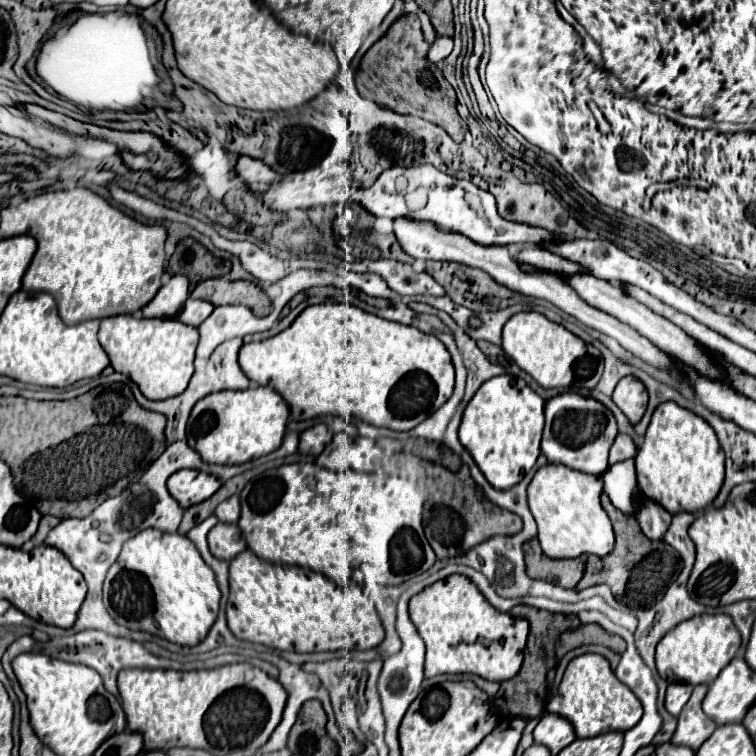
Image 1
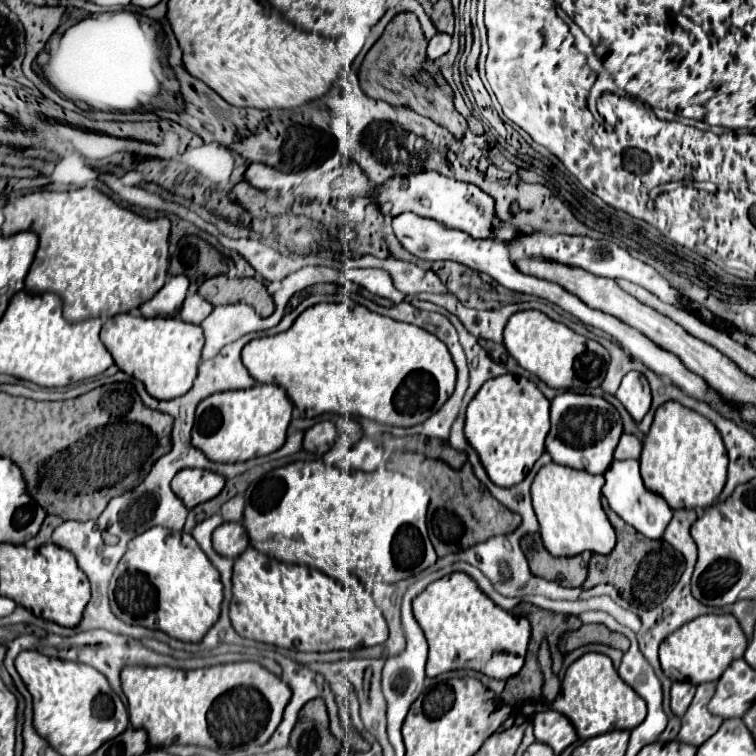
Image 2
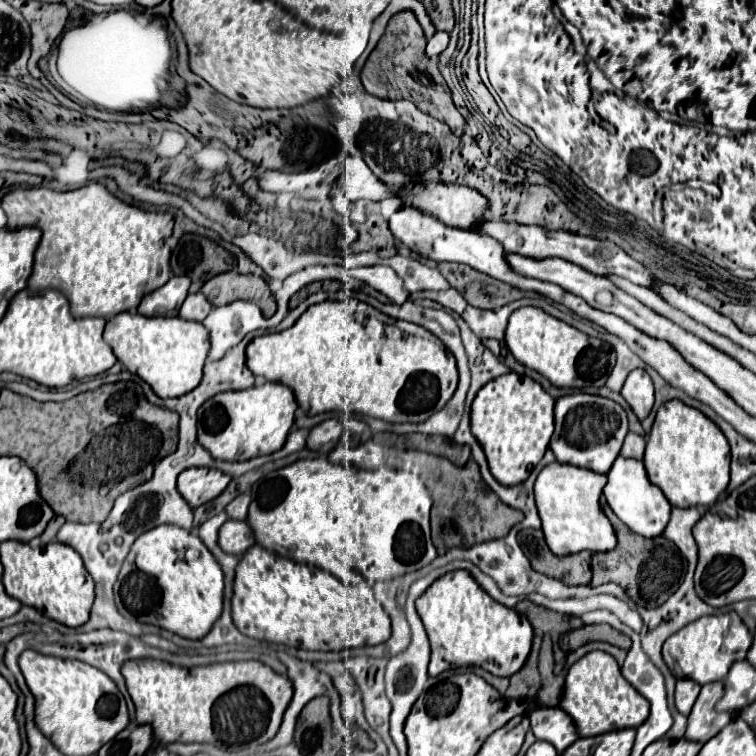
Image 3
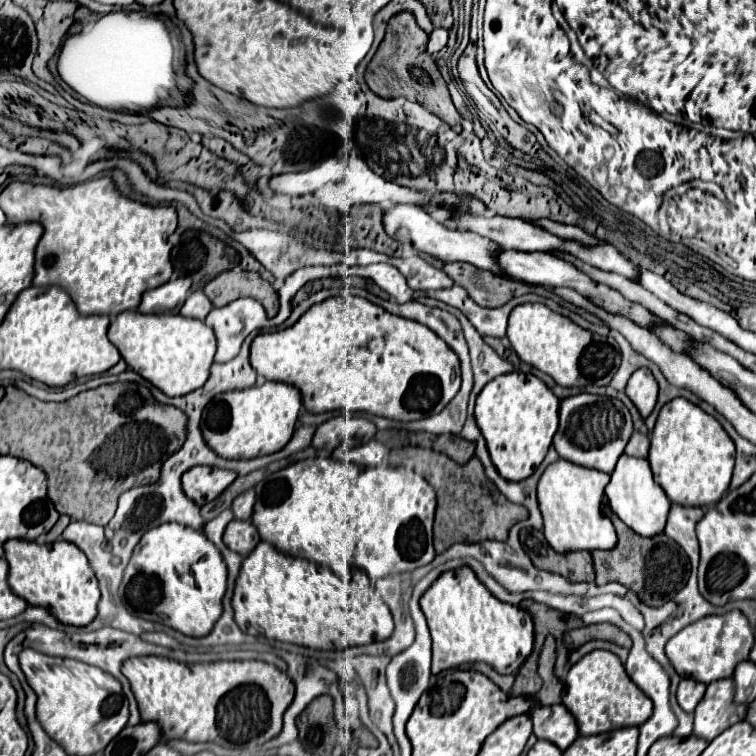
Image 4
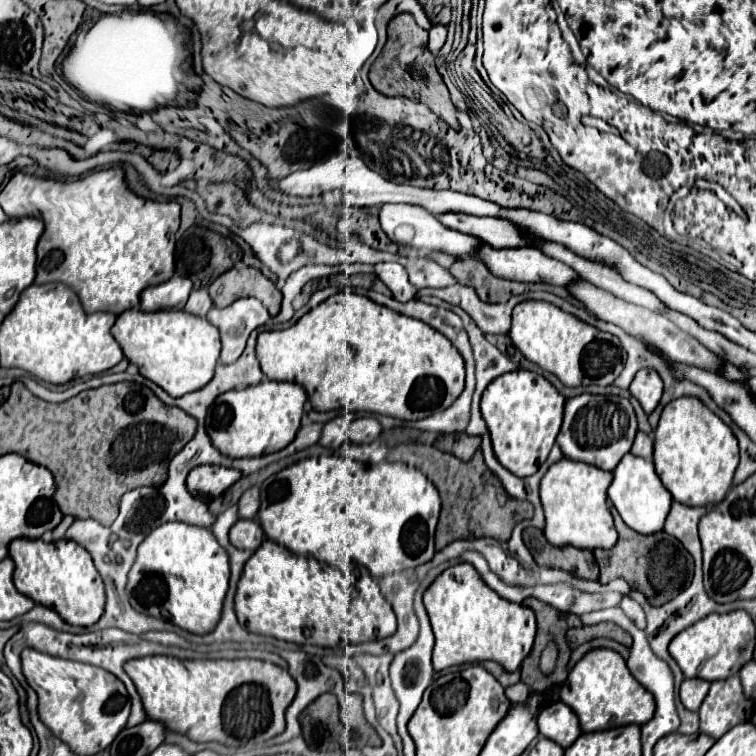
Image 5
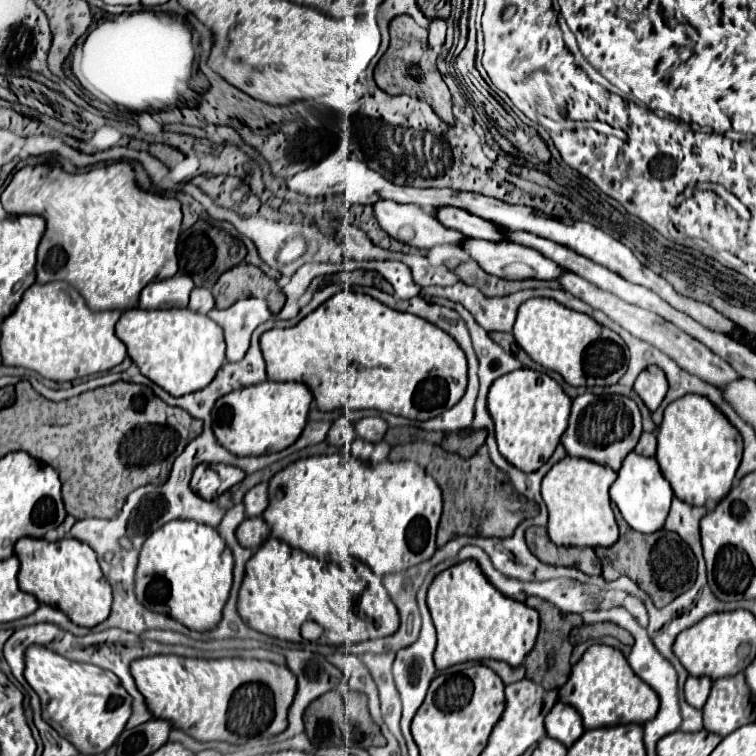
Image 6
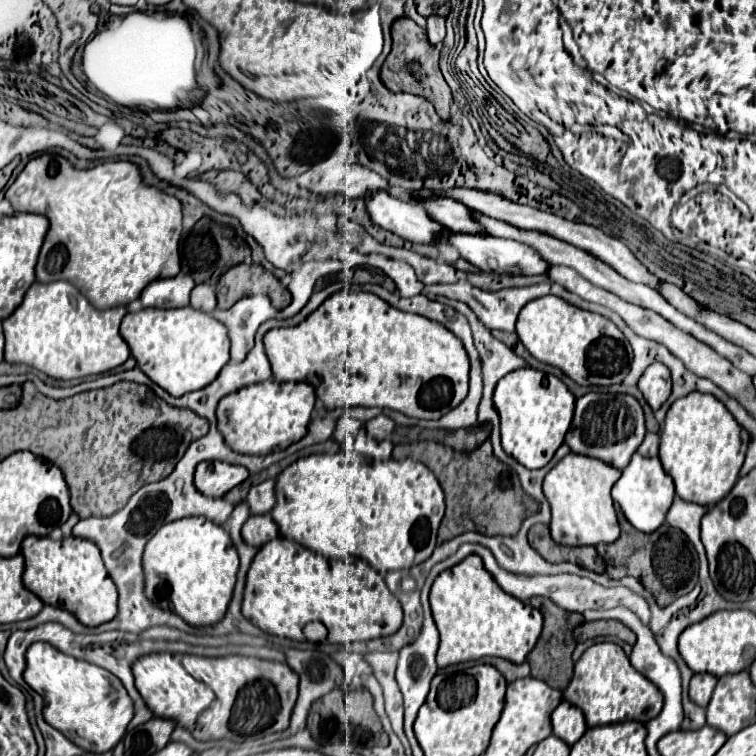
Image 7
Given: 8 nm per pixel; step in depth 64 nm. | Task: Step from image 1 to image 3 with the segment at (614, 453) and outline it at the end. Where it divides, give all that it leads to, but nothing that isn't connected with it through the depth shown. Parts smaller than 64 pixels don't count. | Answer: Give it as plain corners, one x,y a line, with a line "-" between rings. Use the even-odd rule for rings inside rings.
630,432
630,434
626,436
626,440
624,440
624,446
622,446
622,450
620,450
620,456
642,460
642,458
644,458
644,450
646,450
646,440
644,440
640,434

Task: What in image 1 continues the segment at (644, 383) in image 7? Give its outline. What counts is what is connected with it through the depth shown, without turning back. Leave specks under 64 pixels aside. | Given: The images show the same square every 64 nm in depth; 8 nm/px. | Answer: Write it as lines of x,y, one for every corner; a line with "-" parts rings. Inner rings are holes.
626,376
618,382
618,386
612,394
612,400
630,418
632,424
638,424
648,406
648,390
638,378

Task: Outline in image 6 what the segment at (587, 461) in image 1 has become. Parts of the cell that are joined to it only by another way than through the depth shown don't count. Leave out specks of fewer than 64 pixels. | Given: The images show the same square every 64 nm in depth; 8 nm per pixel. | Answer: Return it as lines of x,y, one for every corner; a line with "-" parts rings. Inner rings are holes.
582,394
572,400
570,424
562,436
562,444
570,456
588,458
592,462
620,470
624,458
634,450
642,436
642,418
636,402
622,394
596,396

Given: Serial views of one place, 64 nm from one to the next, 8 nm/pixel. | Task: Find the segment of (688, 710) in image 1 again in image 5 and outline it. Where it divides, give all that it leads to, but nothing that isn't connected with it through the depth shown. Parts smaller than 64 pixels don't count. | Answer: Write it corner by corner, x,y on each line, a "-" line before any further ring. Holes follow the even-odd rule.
740,676
716,680
700,706
700,732
712,738
724,736
740,722
748,722
754,714
754,702
744,696

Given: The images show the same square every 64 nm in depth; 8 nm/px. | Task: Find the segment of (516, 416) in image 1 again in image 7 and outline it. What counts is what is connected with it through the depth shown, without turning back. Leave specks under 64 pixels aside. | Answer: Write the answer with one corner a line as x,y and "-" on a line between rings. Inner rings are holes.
526,366
506,374
498,382
494,390
494,404
502,420
502,448
522,466
534,470
546,466
564,442
564,436
574,416
576,396
566,388
560,378

